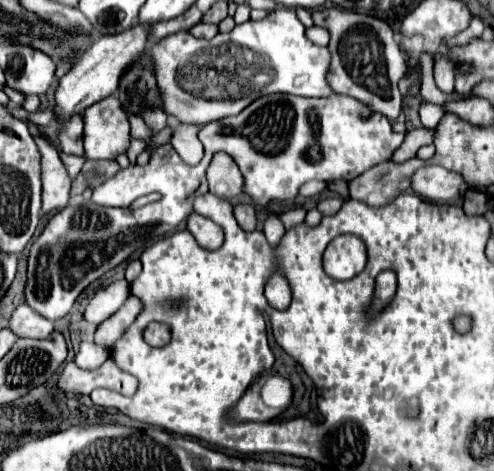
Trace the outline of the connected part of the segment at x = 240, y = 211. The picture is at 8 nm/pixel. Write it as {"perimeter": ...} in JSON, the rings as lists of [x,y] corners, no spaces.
{"perimeter":[[[236,204],[234,218],[238,220],[242,230],[256,230],[256,212],[252,204]]]}

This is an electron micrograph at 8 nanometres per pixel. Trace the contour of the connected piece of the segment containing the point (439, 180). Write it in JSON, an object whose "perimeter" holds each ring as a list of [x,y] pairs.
{"perimeter":[[[424,166],[412,174],[412,190],[430,202],[450,204],[460,200],[468,186],[456,172],[450,172],[442,166]]]}

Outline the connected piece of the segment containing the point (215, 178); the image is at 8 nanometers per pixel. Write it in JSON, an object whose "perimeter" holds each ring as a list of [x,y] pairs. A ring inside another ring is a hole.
{"perimeter":[[[214,156],[208,170],[206,170],[206,178],[208,178],[208,188],[212,194],[218,194],[220,198],[234,198],[242,194],[242,174],[238,172],[228,172],[228,160],[224,156]]]}

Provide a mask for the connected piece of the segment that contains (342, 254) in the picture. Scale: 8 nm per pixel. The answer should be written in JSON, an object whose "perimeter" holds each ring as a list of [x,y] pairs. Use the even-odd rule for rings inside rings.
{"perimeter":[[[342,234],[333,239],[324,252],[324,270],[330,278],[350,280],[366,266],[366,246],[360,238]]]}

